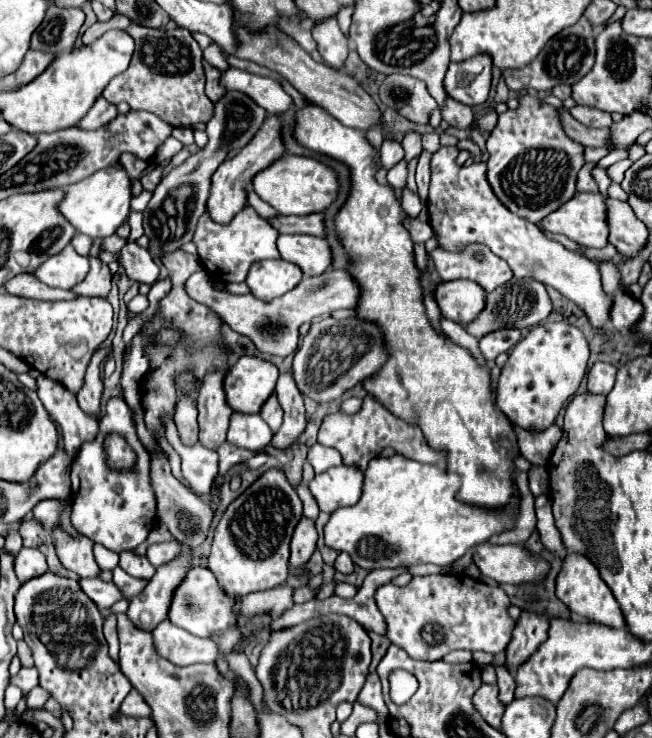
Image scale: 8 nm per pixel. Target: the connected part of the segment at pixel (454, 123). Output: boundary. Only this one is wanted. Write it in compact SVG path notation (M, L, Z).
M446 96L446 102L444 102L444 106L442 106L442 118L444 118L452 128L466 130L466 128L470 128L472 120L474 120L474 114L472 114L472 110L470 110L466 104L458 104L458 100Z

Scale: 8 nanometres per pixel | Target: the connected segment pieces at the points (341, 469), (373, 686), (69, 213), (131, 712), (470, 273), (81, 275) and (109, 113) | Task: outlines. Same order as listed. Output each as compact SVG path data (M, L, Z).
M338 466L328 472L316 474L308 482L308 490L318 502L318 508L326 514L342 506L352 506L362 496L362 480L364 474L354 466Z
M370 674L368 676L368 680L366 680L366 684L364 684L358 700L364 706L374 708L380 716L384 716L384 718L388 716L388 708L386 708L384 700L382 700L382 686L380 686L380 680L378 680L378 674Z
M122 164L98 170L90 178L76 182L66 188L66 196L60 202L60 212L72 222L76 232L86 234L90 238L106 238L112 236L130 214L130 200L132 200L132 182Z
M132 688L130 694L124 698L120 712L126 714L126 716L138 716L138 718L140 716L150 716L150 708L144 702L144 698L140 696L140 692L136 692L136 688Z
M480 244L454 254L436 248L432 252L432 260L444 282L468 278L478 282L486 292L492 292L496 286L502 286L512 278L512 270L508 268L508 264Z
M70 244L56 256L48 258L44 264L40 264L40 270L34 274L38 276L40 282L52 286L52 288L62 288L70 290L76 284L80 284L90 270L88 258L80 256Z
M102 96L96 100L96 104L90 108L88 116L84 116L84 120L80 120L80 128L84 130L96 130L96 128L102 128L104 124L108 124L114 116L116 116L116 106L114 104L108 104Z

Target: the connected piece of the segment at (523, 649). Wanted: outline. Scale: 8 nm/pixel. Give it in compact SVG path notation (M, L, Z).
M522 612L522 616L516 622L516 628L512 632L512 640L506 648L506 668L516 674L516 668L528 660L532 652L546 640L548 632L548 618L534 614L534 612Z

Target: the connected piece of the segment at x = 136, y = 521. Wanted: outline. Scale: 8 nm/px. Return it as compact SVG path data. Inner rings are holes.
M114 396L106 404L106 414L98 420L98 434L92 442L84 442L72 462L72 526L88 536L92 542L120 554L142 544L150 530L156 526L156 494L150 482L150 454L136 436L130 408L120 396ZM108 432L120 432L132 450L138 454L136 472L110 472L102 450L104 436Z

